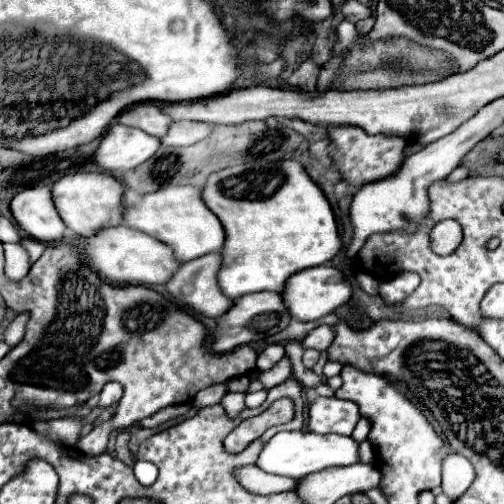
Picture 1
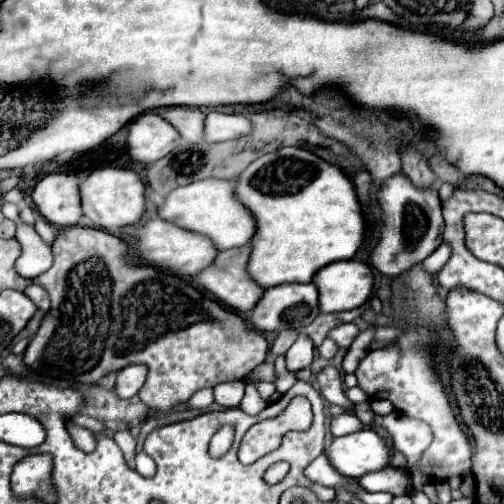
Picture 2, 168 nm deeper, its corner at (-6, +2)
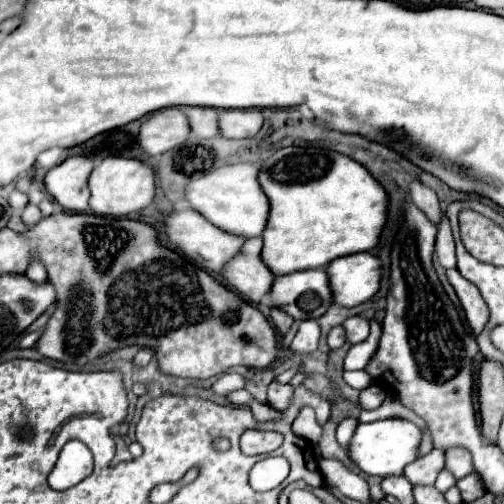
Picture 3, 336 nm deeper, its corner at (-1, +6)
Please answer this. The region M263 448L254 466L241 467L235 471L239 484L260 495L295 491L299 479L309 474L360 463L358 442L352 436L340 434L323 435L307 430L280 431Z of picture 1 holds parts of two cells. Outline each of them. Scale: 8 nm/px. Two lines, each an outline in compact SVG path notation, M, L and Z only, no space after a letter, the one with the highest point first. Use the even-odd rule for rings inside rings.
M280 431L263 447L255 464L264 472L289 478L302 479L309 474L326 469L339 468L360 463L358 442L352 436L340 434L316 434L303 431Z
M245 466L237 469L235 475L239 484L260 495L284 491L295 491L299 479L264 472L258 466Z

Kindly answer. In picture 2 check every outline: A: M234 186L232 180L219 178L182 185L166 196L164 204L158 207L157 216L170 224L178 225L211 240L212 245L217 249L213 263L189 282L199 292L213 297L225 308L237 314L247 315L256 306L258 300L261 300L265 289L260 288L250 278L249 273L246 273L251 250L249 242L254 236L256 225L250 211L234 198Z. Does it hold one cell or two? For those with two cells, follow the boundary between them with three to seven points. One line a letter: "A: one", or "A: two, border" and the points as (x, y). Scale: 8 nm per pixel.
A: two, border (248, 245), (230, 247), (217, 252)

